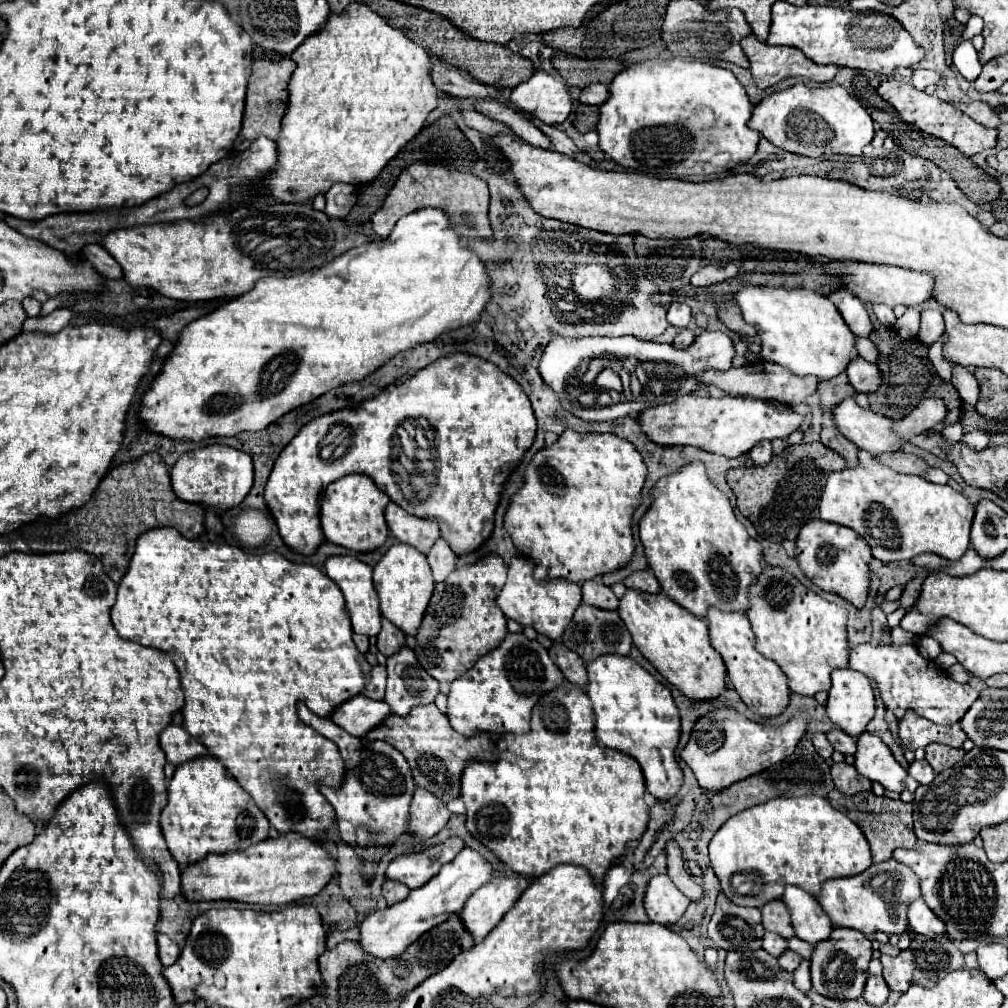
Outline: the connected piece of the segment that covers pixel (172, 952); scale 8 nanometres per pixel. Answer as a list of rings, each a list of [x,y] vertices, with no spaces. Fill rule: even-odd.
[[[158,932],[158,956],[164,966],[172,966],[180,956],[178,946],[166,934],[160,934],[160,932]]]

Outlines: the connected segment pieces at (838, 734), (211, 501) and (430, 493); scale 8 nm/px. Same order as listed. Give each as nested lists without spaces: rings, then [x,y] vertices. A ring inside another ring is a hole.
[[[832,728],[830,732],[826,732],[826,736],[828,736],[830,744],[834,746],[834,750],[838,750],[842,754],[854,754],[854,750],[856,750],[856,738],[854,736],[842,732],[840,728]]]
[[[204,446],[196,448],[188,454],[182,454],[174,464],[172,472],[172,488],[182,500],[218,506],[218,508],[234,508],[238,506],[252,488],[252,458],[250,454],[236,450],[232,446]]]
[[[452,352],[418,370],[406,382],[390,384],[364,404],[342,408],[310,420],[276,458],[264,490],[264,500],[282,540],[300,554],[314,554],[324,542],[318,504],[322,490],[342,476],[360,472],[370,476],[392,502],[402,506],[412,516],[434,520],[440,526],[442,538],[460,556],[476,550],[492,534],[502,484],[522,460],[522,454],[532,446],[534,434],[536,418],[528,396],[522,392],[522,386],[518,386],[518,382],[514,382],[514,378],[510,378],[506,372],[498,370],[498,366],[476,354]],[[406,418],[424,418],[430,424],[430,430],[424,434],[424,446],[416,440],[416,456],[412,460],[406,458],[396,434],[398,426]]]

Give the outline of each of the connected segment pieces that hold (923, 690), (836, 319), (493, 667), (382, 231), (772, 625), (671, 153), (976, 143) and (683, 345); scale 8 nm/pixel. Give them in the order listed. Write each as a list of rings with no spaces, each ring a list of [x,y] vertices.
[[[888,644],[888,646],[856,646],[850,652],[850,668],[874,678],[880,688],[880,696],[888,710],[902,718],[904,710],[912,708],[922,718],[936,724],[954,724],[962,720],[968,708],[976,702],[980,692],[970,684],[954,682],[944,670],[938,670],[932,662],[924,660],[914,644]]]
[[[744,286],[740,292],[734,294],[734,302],[738,304],[742,318],[756,326],[758,336],[764,344],[764,352],[760,352],[760,356],[764,360],[776,362],[784,368],[788,368],[790,372],[794,372],[796,376],[808,376],[814,374],[820,380],[826,378],[834,378],[838,376],[850,362],[850,358],[858,356],[856,348],[854,348],[854,334],[850,332],[850,328],[846,326],[846,322],[842,320],[838,308],[822,294],[814,292],[814,290],[806,290],[806,288],[772,288],[772,286]]]
[[[508,632],[498,648],[484,654],[462,678],[450,682],[448,720],[454,730],[466,736],[480,732],[524,734],[530,730],[532,706],[544,692],[560,686],[562,680],[562,672],[538,640],[526,638],[522,632]]]
[[[414,162],[408,168],[404,168],[388,192],[384,204],[372,214],[372,230],[380,236],[386,238],[398,218],[410,214],[412,210],[418,210],[422,206],[434,206],[442,208],[448,212],[452,218],[452,224],[458,226],[458,236],[462,238],[490,238],[490,222],[488,222],[488,184],[470,174],[470,172],[460,172],[440,166],[440,164],[426,164],[426,162]]]
[[[764,566],[762,574],[750,586],[748,596],[750,608],[746,616],[756,636],[756,648],[782,668],[790,690],[806,696],[828,690],[830,672],[848,666],[848,612],[806,588],[794,574],[780,566]]]
[[[658,58],[636,62],[614,78],[610,84],[610,98],[600,106],[600,122],[596,130],[600,134],[600,148],[624,168],[632,168],[654,178],[676,178],[690,174],[712,176],[732,170],[754,156],[760,134],[748,128],[750,116],[750,98],[728,68],[688,62],[682,58]]]
[[[896,78],[882,80],[880,86],[878,86],[878,94],[900,112],[904,122],[912,124],[914,128],[918,128],[926,134],[932,134],[936,138],[946,140],[948,144],[962,150],[966,156],[972,156],[972,154],[978,154],[986,148],[996,146],[996,128],[986,128],[986,126],[978,124],[976,120],[972,120],[970,116],[966,116],[964,112],[960,112],[952,104],[948,104],[948,102],[944,102],[944,100],[932,96],[932,94],[920,92],[908,82],[902,82],[902,80],[896,80]]]
[[[684,328],[676,338],[674,338],[674,348],[678,348],[678,350],[686,350],[688,346],[692,346],[692,342],[696,340],[696,334],[694,334],[694,330],[690,330],[690,328]]]

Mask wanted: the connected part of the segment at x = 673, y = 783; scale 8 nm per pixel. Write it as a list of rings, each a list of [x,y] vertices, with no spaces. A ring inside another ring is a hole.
[[[604,654],[588,662],[586,670],[586,692],[596,714],[596,738],[638,760],[646,778],[646,790],[652,796],[670,798],[670,794],[676,794],[682,784],[682,770],[674,758],[674,748],[680,738],[680,716],[670,690],[630,656]]]

